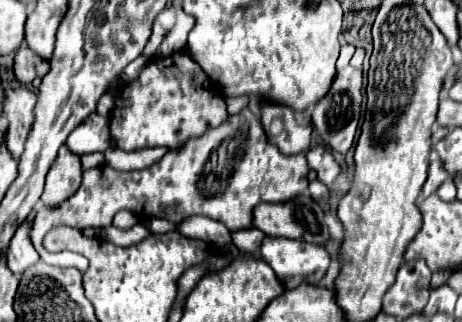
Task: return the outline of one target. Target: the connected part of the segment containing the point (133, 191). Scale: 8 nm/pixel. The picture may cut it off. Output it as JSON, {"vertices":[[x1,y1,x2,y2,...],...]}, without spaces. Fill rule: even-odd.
{"vertices":[[244,108,242,112,230,116,222,126,218,126,218,130,210,130,210,134,204,134,202,138,194,138,194,142,186,144,186,150,182,150,182,154,170,154,166,152,166,156,156,162,154,166,146,168,146,170,136,170,136,172,121,172,100,164,96,168,84,170,84,178,80,188,76,190,74,196,70,196,68,200,64,200,60,206,56,208,48,208,48,206,40,206,34,220,32,220,32,230,30,230,30,240,36,248,36,252,40,254,40,258,50,264,50,266,58,266,58,268,68,268,74,266,80,272,86,270,88,262,86,258,82,258,80,254,74,252,58,252,58,254,50,254,44,250,42,246,42,238,44,234,54,228,54,226,72,226,72,228,86,228,86,226,94,226,94,228,106,228,112,224,112,218,118,210,130,210,136,216,146,214,148,218,162,218,162,220,170,220,170,222,182,222,192,214,202,214,208,216,212,220,218,220,222,224,226,224,228,230,236,232,236,230,246,230,252,226,252,212,254,208,264,200,264,202,288,202,294,196,302,194,308,188,308,164,306,164,306,156,298,154,298,156,284,156,274,144,270,144,266,140,266,134,262,130,260,118]]}

